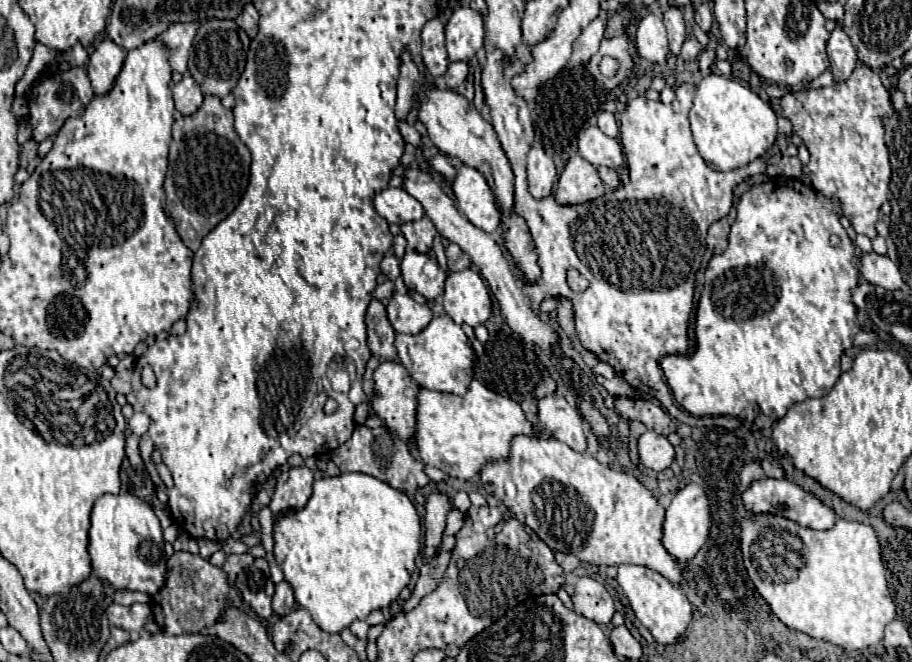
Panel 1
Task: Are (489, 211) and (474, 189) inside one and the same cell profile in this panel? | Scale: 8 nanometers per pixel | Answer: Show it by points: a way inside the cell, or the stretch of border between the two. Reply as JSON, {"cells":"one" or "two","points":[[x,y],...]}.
{"cells":"one","points":[[479,199]]}

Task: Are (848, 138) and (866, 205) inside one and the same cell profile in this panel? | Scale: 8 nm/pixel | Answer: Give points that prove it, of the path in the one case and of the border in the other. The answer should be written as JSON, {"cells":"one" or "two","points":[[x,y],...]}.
{"cells":"one","points":[[849,183],[864,207]]}

